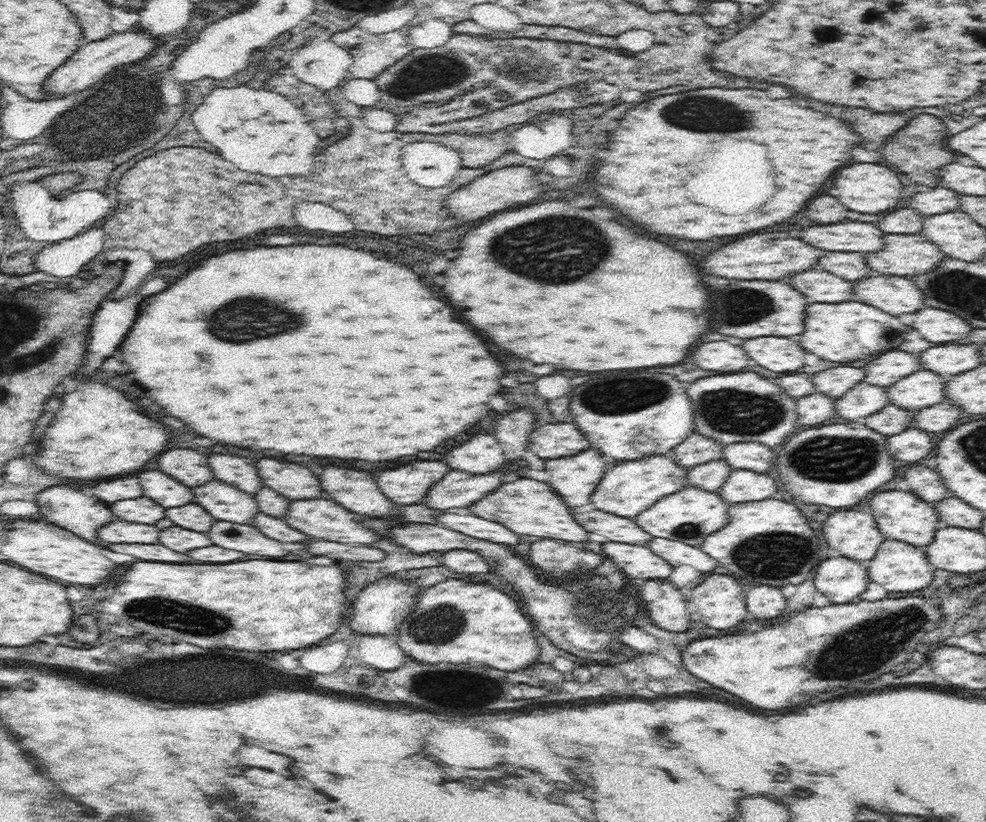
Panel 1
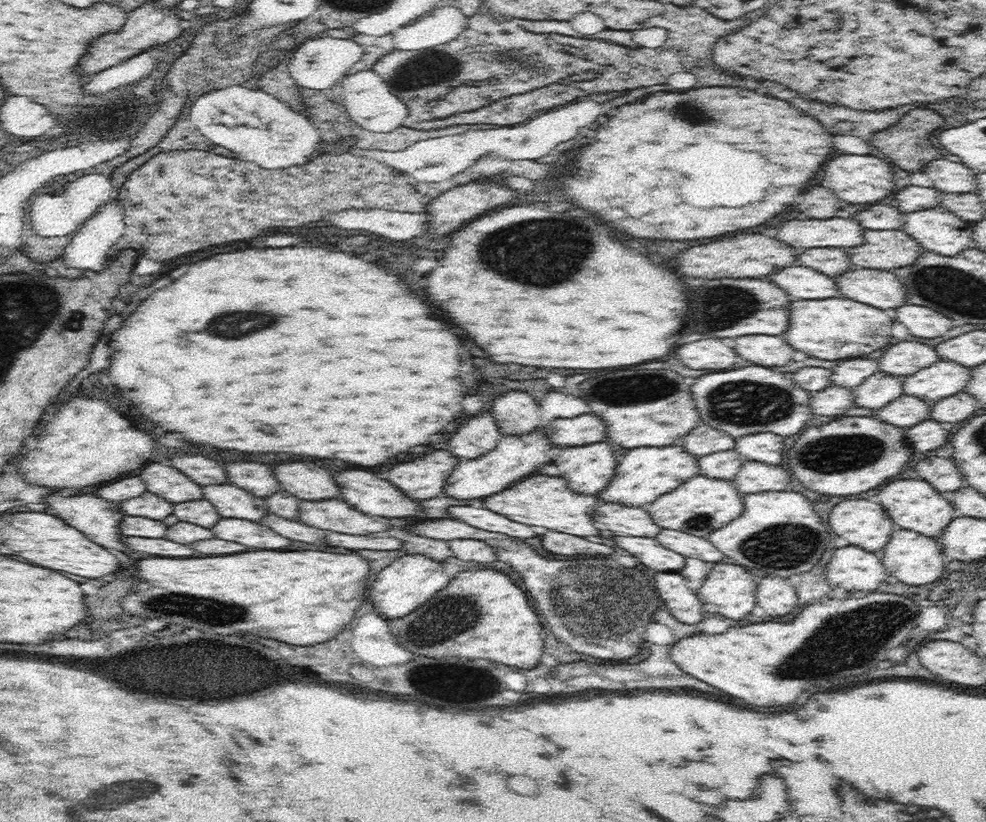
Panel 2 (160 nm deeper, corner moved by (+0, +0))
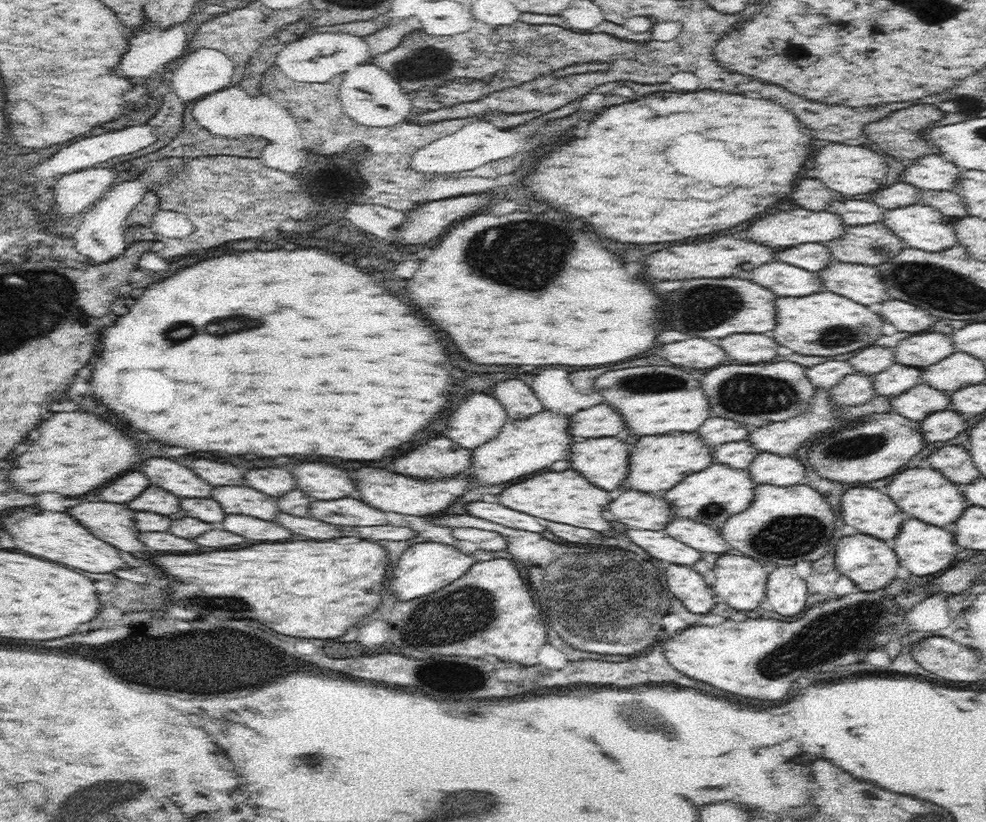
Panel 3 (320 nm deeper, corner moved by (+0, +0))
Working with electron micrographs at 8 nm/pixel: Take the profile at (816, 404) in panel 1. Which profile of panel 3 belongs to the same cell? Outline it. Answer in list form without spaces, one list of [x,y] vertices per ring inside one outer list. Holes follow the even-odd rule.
[[[852,373],[828,390],[830,403],[834,407],[846,408],[872,400],[874,394],[874,380],[872,375]]]

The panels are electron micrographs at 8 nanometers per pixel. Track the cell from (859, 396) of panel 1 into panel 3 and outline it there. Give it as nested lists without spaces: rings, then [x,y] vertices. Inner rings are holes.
[[[898,363],[873,376],[874,394],[895,397],[914,386],[923,384],[922,369]]]

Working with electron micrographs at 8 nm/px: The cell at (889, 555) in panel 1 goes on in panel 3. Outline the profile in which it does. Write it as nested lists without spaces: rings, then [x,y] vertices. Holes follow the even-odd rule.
[[[910,517],[900,528],[891,545],[898,557],[900,566],[904,566],[916,576],[928,576],[948,570],[956,564],[956,553],[959,550],[954,543],[952,528],[934,526],[914,517]]]

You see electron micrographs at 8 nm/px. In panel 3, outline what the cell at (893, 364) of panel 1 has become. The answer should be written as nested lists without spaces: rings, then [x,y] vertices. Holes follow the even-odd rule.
[[[940,332],[916,333],[910,338],[901,340],[894,349],[894,362],[902,365],[910,365],[919,369],[924,369],[931,364],[940,362],[943,358],[955,352],[954,344],[950,340],[950,335],[943,336]]]

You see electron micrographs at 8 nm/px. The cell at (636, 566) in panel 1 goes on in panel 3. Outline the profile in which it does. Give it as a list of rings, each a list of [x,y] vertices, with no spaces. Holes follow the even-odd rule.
[[[627,529],[625,536],[630,538],[634,544],[642,547],[651,558],[658,559],[660,564],[679,564],[684,566],[690,566],[700,560],[701,552],[666,535],[664,529],[659,531],[642,530],[642,529]]]

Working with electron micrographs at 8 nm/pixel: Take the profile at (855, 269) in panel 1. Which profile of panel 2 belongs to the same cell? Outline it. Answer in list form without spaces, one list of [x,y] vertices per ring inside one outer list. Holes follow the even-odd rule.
[[[812,247],[799,252],[800,265],[823,272],[826,276],[834,277],[852,269],[850,255],[844,247]]]

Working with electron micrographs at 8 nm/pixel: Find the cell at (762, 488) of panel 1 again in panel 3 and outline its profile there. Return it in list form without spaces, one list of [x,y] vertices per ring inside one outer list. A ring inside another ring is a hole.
[[[762,452],[752,460],[747,471],[757,485],[772,484],[789,487],[806,484],[806,467],[794,455],[779,456],[770,452]]]

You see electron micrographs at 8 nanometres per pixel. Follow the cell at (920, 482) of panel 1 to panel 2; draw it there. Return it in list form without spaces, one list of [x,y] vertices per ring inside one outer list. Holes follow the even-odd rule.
[[[952,457],[922,459],[914,467],[916,467],[918,475],[922,479],[926,479],[934,487],[934,491],[938,491],[938,493],[944,494],[958,490],[966,483],[966,479],[958,471],[958,465],[954,463]]]

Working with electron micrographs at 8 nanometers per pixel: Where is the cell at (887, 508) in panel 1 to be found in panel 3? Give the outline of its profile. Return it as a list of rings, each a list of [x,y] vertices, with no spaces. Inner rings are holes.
[[[909,468],[898,472],[887,486],[888,496],[906,515],[930,523],[934,526],[950,528],[966,509],[964,493],[959,485],[952,483],[938,470],[929,468]]]

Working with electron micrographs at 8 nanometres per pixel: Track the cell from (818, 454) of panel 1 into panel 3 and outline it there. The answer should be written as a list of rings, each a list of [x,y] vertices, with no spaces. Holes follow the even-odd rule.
[[[872,413],[856,418],[848,425],[816,437],[808,445],[808,463],[818,474],[832,481],[852,483],[852,486],[896,475],[925,446],[920,422],[898,413]]]

